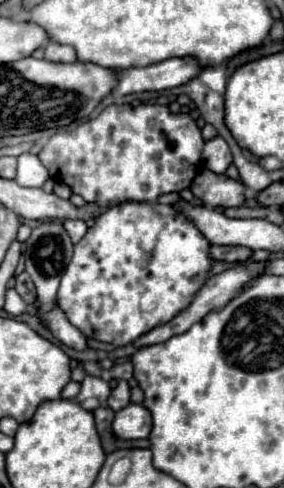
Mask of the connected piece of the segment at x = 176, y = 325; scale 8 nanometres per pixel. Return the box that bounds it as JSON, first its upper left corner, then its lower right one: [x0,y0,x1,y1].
[133,260,263,348]

